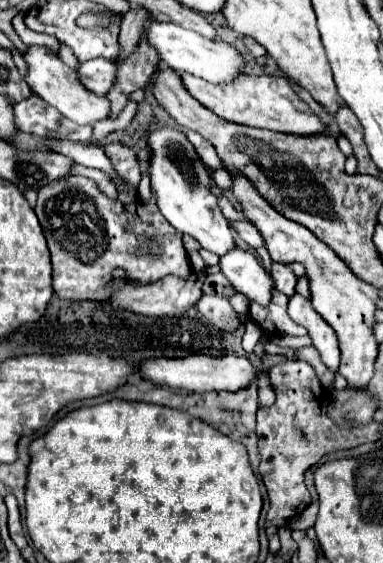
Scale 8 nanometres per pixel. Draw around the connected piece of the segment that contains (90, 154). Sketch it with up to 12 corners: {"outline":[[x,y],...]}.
{"outline":[[67,139],[47,145],[79,165],[101,169],[115,187],[127,187],[101,147]]}

